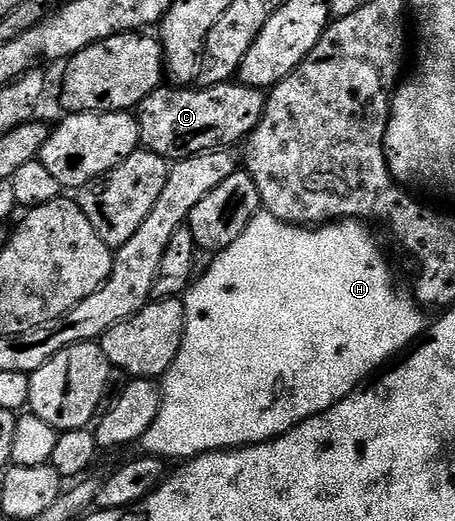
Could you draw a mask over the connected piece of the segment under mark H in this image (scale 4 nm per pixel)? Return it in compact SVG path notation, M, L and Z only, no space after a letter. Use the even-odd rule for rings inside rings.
M263 210L256 213L240 237L213 259L216 261L205 270L204 277L200 281L197 279L183 293L184 337L170 370L162 377L158 418L154 418L150 430L146 430L146 434L138 441L139 447L144 447L141 449L147 455L183 462L201 456L204 452L247 448L249 444L267 444L303 420L333 408L339 400L357 391L387 360L398 355L409 344L415 344L424 335L426 319L421 305L409 293L407 296L396 289L392 272L388 269L388 260L380 253L379 242L364 228L367 227L359 220L329 222L323 226L297 226L282 222Z

